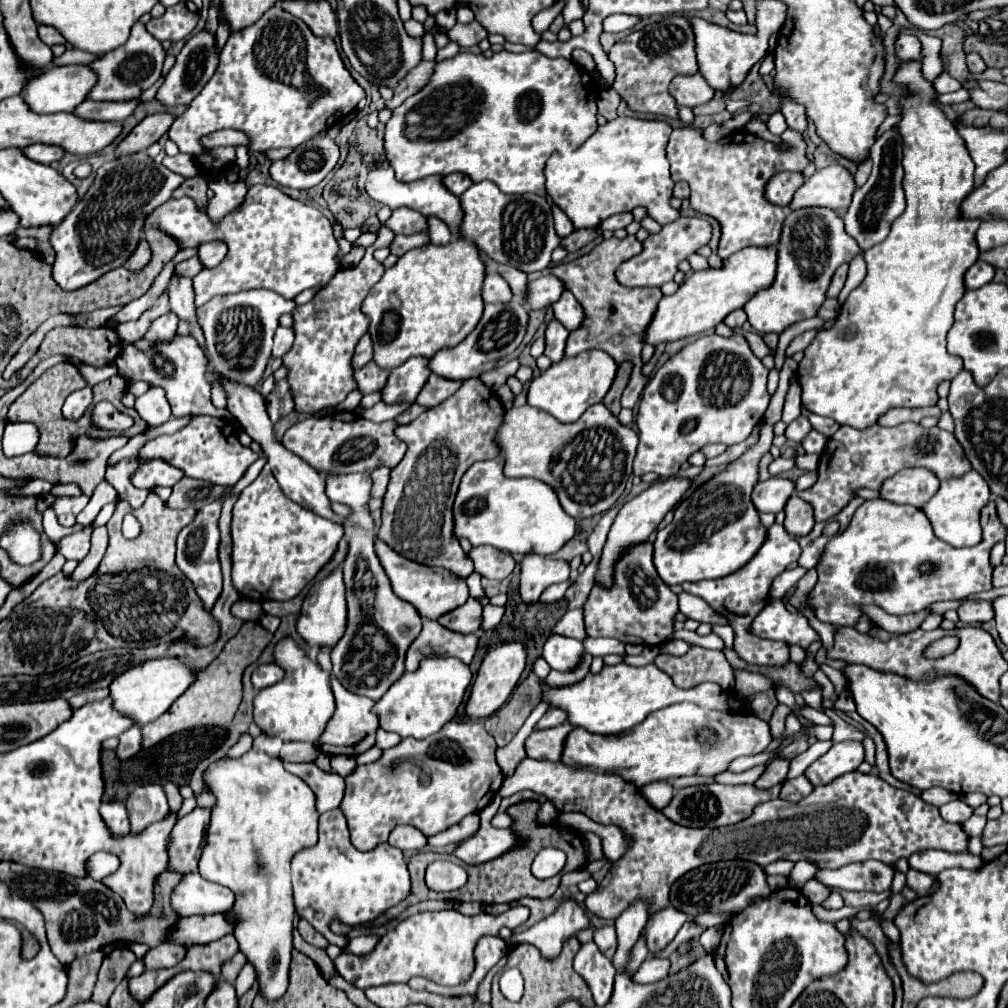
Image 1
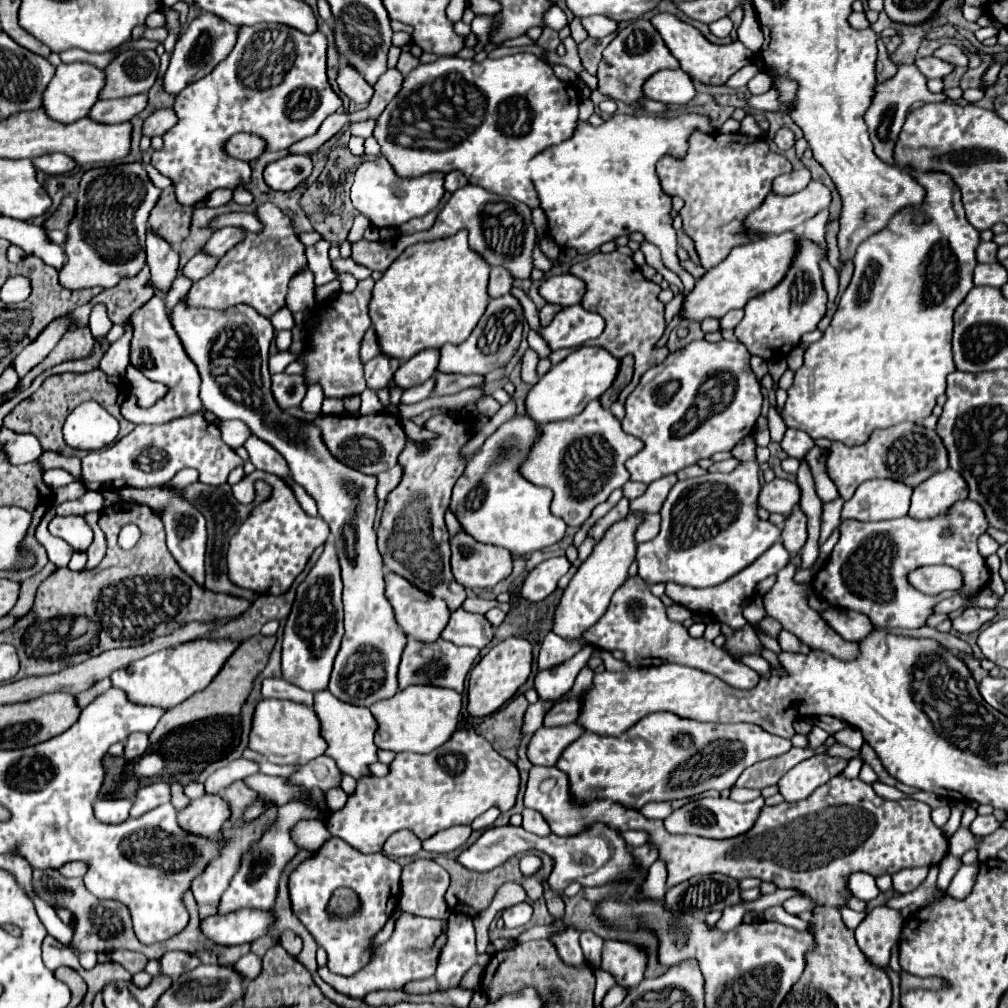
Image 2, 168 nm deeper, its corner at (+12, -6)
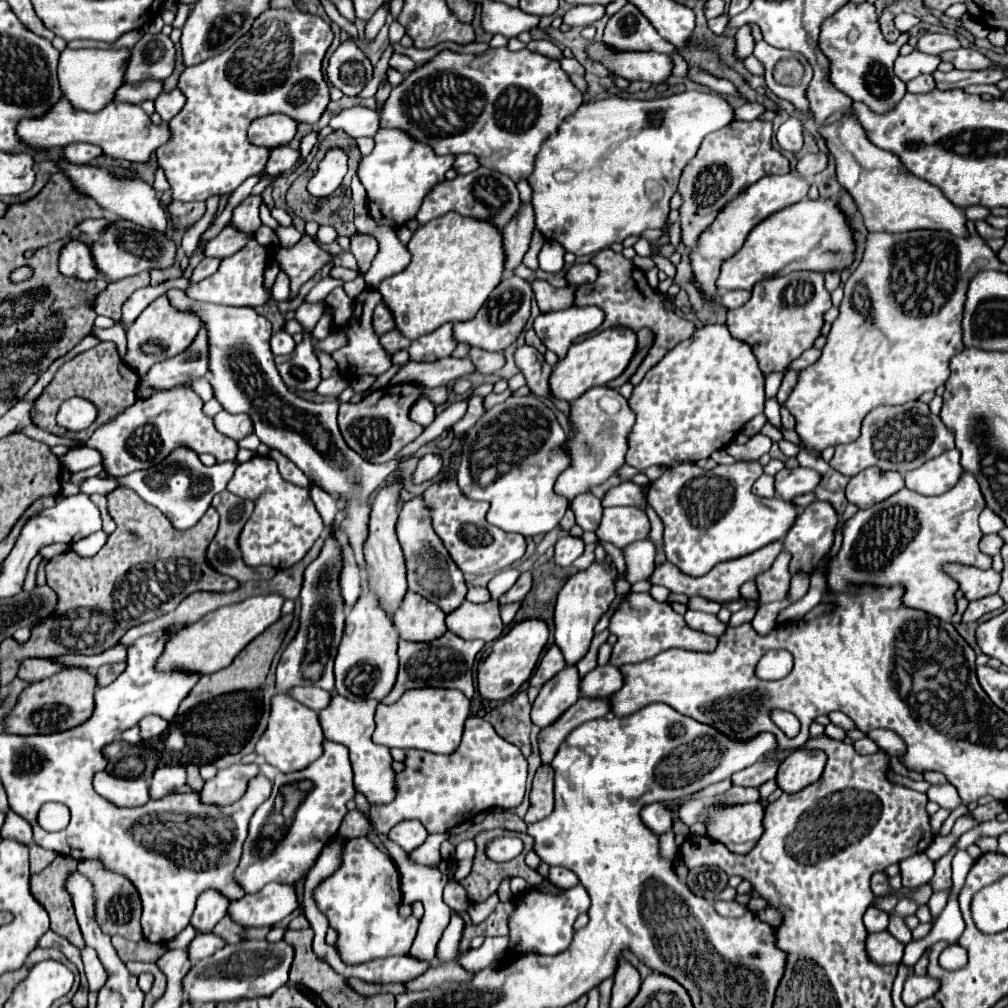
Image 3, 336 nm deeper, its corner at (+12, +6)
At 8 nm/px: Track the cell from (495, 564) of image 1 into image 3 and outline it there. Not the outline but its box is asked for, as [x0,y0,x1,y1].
[424,480,526,574]

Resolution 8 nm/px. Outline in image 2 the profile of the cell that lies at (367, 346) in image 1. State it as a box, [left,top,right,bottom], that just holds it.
[360,328,380,362]

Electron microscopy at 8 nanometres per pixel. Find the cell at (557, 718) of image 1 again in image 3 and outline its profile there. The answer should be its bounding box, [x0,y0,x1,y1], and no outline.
[580,664,624,698]

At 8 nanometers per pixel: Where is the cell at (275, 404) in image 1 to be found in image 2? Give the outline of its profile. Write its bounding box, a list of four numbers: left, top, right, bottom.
[272,374,306,410]

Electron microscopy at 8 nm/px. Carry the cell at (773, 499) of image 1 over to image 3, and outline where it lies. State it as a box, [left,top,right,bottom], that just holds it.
[776,466,822,500]

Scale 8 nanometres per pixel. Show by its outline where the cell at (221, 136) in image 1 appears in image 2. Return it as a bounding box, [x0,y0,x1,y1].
[224,132,264,160]

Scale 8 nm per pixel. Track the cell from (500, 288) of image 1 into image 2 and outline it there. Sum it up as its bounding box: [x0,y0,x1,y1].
[488,266,512,298]

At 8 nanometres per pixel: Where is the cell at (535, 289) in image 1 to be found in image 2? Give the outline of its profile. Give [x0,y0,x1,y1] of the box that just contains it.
[540,274,584,306]

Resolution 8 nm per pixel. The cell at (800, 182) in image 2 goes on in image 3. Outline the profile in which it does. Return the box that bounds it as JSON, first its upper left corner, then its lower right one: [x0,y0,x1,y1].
[798,152,830,176]

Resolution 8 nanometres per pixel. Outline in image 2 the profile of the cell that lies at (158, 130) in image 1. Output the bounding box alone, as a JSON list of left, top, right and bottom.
[142,110,178,136]

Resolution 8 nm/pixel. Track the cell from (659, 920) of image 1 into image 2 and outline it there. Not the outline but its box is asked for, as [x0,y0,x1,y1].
[602,940,648,988]

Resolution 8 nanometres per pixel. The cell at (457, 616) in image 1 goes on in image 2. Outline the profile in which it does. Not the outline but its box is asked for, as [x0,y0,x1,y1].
[440,608,494,648]

